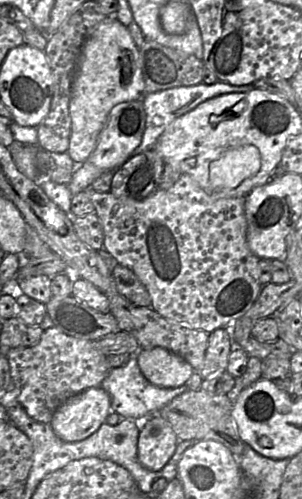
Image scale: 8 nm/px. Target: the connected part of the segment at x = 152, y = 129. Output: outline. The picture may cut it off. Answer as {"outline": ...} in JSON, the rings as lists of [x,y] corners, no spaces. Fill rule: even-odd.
{"outline":[[[218,81],[214,84],[205,84],[202,82],[193,86],[174,87],[145,94],[142,97],[143,106],[146,113],[145,130],[140,145],[133,151],[132,155],[142,153],[149,148],[154,148],[159,136],[164,132],[170,123],[181,115],[184,115],[194,109],[200,103],[219,95],[232,92],[248,92],[253,88],[254,86],[252,84],[235,86]]]}

